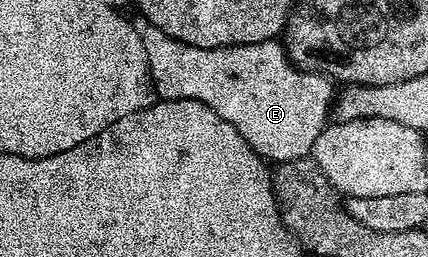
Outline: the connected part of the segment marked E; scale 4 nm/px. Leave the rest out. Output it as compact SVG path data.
M151 28L143 31L142 39L157 99L202 104L234 127L242 140L269 163L307 159L318 136L329 125L334 110L333 83L315 72L297 70L279 41L201 52L181 48Z

